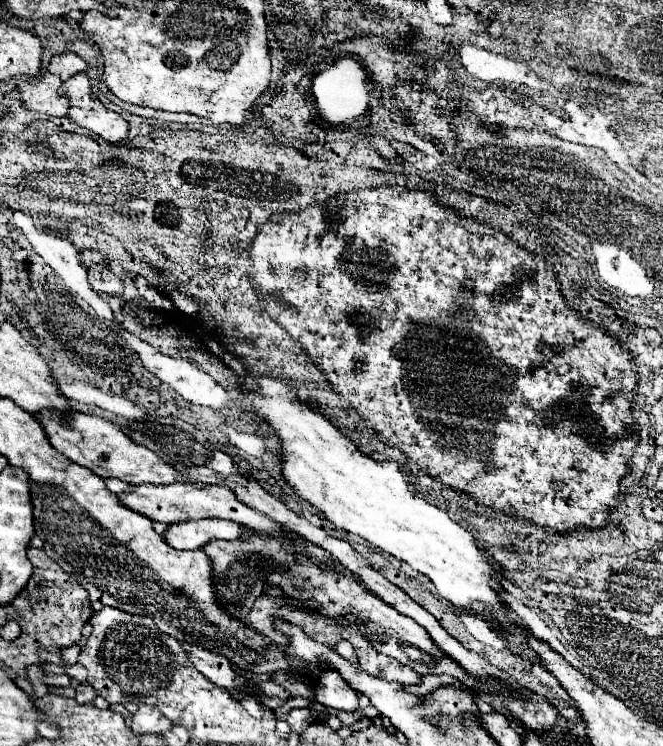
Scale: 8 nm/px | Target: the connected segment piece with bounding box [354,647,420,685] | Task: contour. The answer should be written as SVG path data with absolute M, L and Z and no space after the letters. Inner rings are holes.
M368 647L368 649L354 649L358 655L358 663L360 667L364 667L364 671L374 673L376 677L384 677L386 681L398 681L404 685L418 685L420 683L420 675L416 671L412 671L410 667L398 663L392 657L386 657L384 653Z

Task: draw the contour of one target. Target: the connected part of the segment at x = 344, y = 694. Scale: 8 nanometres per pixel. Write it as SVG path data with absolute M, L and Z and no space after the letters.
M332 669L322 673L320 679L314 683L316 701L338 709L338 711L356 711L358 709L358 693Z

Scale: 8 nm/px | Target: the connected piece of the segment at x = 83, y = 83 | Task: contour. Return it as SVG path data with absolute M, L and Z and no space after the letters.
M76 73L72 79L62 83L62 93L70 99L68 117L78 125L86 127L94 135L100 135L108 143L118 143L128 137L128 121L98 101L86 73Z

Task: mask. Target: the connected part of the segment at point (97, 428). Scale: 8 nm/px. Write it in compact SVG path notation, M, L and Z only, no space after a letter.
M42 413L36 415L38 421L42 421L44 431L52 443L52 447L66 455L68 459L76 461L78 465L88 467L96 475L108 479L118 477L126 483L140 485L140 483L152 483L152 485L170 485L180 479L180 473L174 471L172 465L164 463L154 451L150 451L144 445L138 445L132 441L130 435L120 431L112 421L102 417L92 417L84 413L72 413L68 419L60 419L60 415L54 413Z

